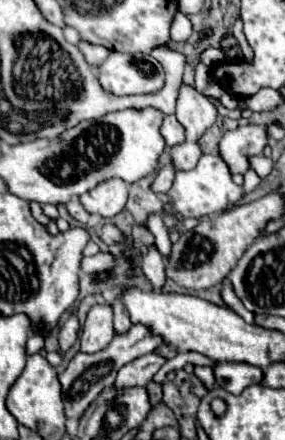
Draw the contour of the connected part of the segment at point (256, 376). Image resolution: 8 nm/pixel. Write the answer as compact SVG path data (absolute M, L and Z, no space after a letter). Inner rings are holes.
M217 362L213 366L213 374L217 384L231 394L241 394L247 386L259 384L263 378L261 368L245 362Z

